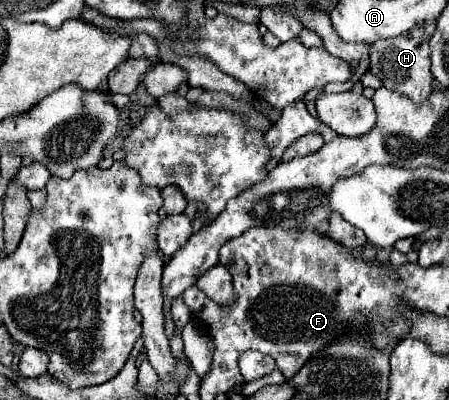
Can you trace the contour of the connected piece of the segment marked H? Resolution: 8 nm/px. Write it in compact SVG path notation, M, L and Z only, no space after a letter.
M415 25L407 33L391 39L381 39L371 45L369 71L383 81L383 87L407 95L411 101L425 101L431 93L431 61L429 61L429 39L423 25Z

